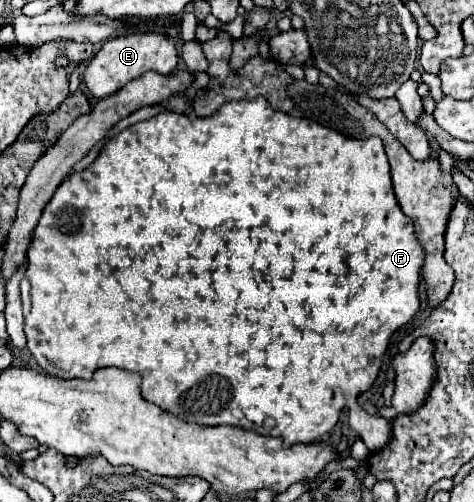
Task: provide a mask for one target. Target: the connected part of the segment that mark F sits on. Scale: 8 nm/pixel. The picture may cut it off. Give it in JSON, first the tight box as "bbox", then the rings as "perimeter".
{"bbox":[20,98,423,448],"perimeter":[[[253,98],[253,100],[241,100],[241,102],[227,102],[225,106],[221,106],[221,110],[217,110],[215,114],[211,114],[209,118],[189,118],[187,114],[173,114],[173,112],[161,112],[149,120],[137,122],[133,126],[129,126],[127,130],[123,130],[121,134],[117,134],[115,138],[111,138],[101,154],[97,156],[97,160],[83,172],[73,174],[71,178],[67,178],[55,192],[55,196],[51,198],[51,202],[45,206],[43,216],[35,228],[33,240],[29,244],[29,250],[26,252],[29,258],[29,266],[20,283],[23,314],[25,319],[24,331],[27,334],[27,348],[33,354],[33,358],[37,360],[37,364],[49,372],[51,376],[57,378],[91,378],[95,370],[99,368],[107,368],[107,366],[115,366],[115,368],[125,368],[131,372],[137,372],[143,378],[141,390],[143,396],[157,404],[159,408],[179,416],[185,422],[193,422],[193,424],[201,424],[201,426],[217,426],[217,424],[229,424],[229,426],[241,426],[247,430],[255,430],[255,432],[265,432],[263,424],[267,418],[275,420],[275,428],[271,432],[271,436],[281,436],[283,438],[283,446],[289,448],[297,442],[315,442],[319,440],[323,434],[327,434],[339,420],[341,410],[347,406],[347,398],[357,398],[361,392],[367,392],[379,370],[381,370],[381,362],[383,362],[383,354],[387,352],[389,340],[393,336],[393,332],[397,332],[401,326],[405,326],[407,322],[413,320],[413,316],[419,310],[419,280],[421,280],[421,266],[423,266],[423,248],[415,238],[413,232],[413,222],[401,212],[401,208],[397,206],[395,194],[393,194],[393,186],[391,186],[391,174],[389,174],[389,162],[383,150],[383,142],[379,138],[367,138],[367,140],[353,140],[347,138],[343,134],[337,134],[335,130],[329,130],[321,124],[303,120],[303,118],[293,118],[285,112],[277,112],[269,106],[269,102],[265,102],[265,98]]]}

